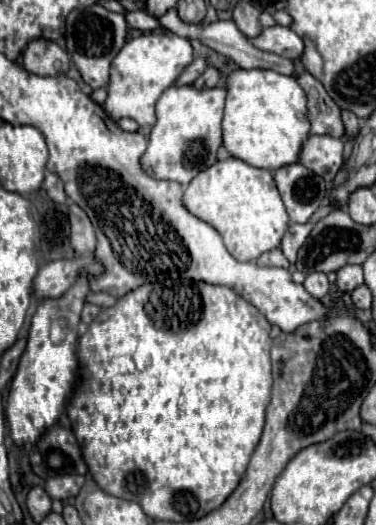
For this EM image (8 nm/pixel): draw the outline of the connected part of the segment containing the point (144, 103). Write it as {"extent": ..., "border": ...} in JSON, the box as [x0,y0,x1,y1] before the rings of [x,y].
{"extent":[107,29,193,125],"border":[[[129,29],[127,41],[111,61],[111,79],[107,85],[107,115],[113,121],[129,117],[139,125],[155,123],[155,103],[161,93],[175,83],[181,71],[193,61],[191,43],[171,31],[135,31]]]}

